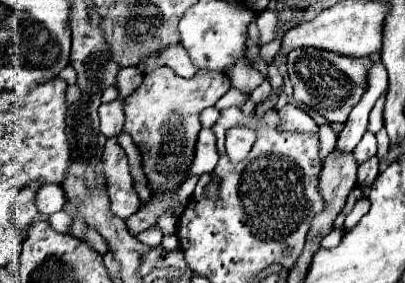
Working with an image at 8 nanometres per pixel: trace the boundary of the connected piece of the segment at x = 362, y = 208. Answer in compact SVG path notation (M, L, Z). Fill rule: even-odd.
M360 199L360 201L356 201L356 205L354 205L354 209L352 209L352 213L346 217L346 221L344 221L344 229L348 231L348 229L352 229L366 213L368 213L368 209L370 209L370 201L368 199Z

